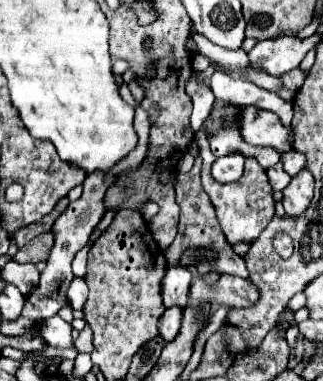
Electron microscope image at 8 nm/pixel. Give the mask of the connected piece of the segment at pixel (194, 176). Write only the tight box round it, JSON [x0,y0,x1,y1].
[164,155,248,277]

